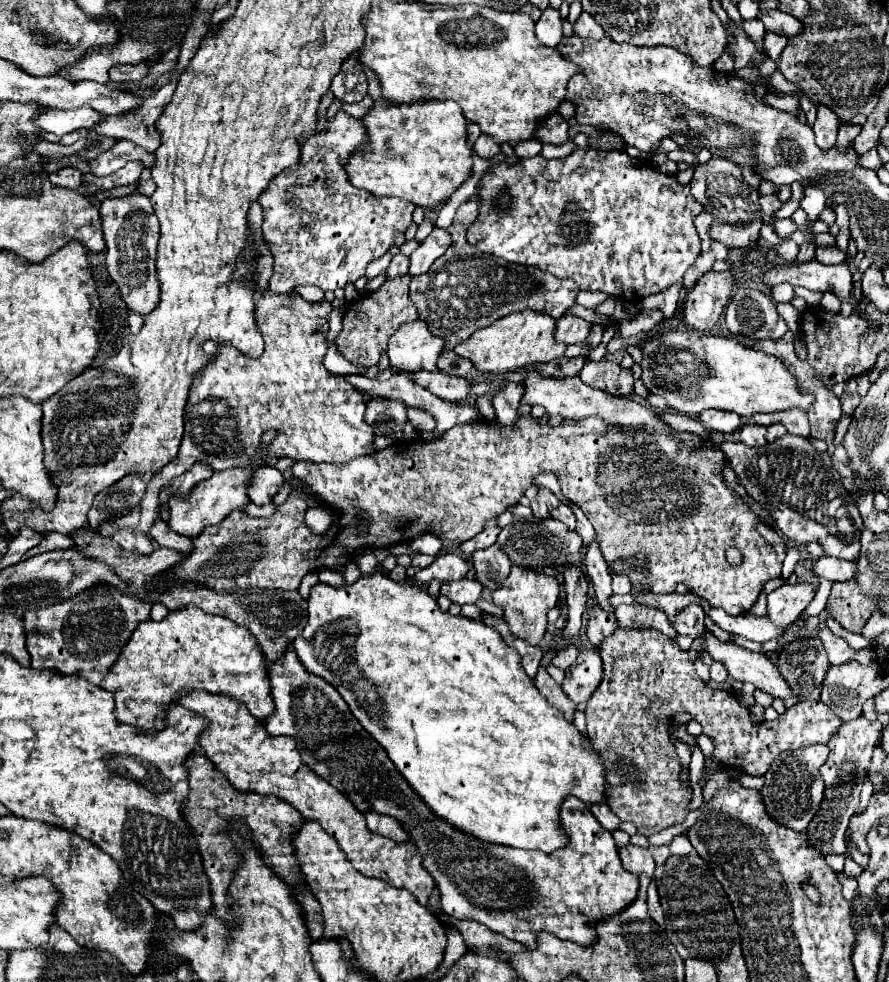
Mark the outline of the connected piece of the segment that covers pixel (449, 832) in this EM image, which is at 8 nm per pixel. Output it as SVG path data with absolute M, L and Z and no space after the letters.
M288 644L286 652L268 666L268 680L272 686L270 694L274 698L274 712L264 720L266 732L270 736L294 738L304 764L312 768L322 780L332 784L338 792L342 792L360 812L372 810L392 816L402 824L404 832L422 856L422 866L434 878L434 884L440 892L440 908L448 916L458 920L482 922L490 930L530 948L534 948L534 940L540 930L546 930L562 940L574 940L582 946L588 946L594 942L594 932L590 930L590 924L614 912L620 912L622 908L626 908L626 904L630 904L630 900L634 900L638 892L638 876L622 868L612 834L598 824L598 820L590 814L590 808L576 796L566 796L560 806L560 828L568 836L568 844L562 850L546 854L540 850L510 848L504 844L480 840L472 834L460 832L458 828L454 828L454 824L436 816L430 810L430 806L416 794L416 790L406 784L406 778L396 770L394 762L390 762L384 748L352 716L348 704L342 700L338 690L324 678L310 674L304 668L292 644Z

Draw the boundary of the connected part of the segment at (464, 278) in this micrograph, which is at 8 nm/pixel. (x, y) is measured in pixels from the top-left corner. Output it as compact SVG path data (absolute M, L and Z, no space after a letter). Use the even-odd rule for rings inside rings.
M474 200L464 202L456 210L454 222L450 224L448 232L452 236L452 244L464 245L463 250L466 252L466 256L464 254L464 256L458 256L458 258L448 262L450 268L454 264L452 272L448 272L448 274L426 272L426 274L420 274L420 276L412 276L409 284L412 302L414 304L426 304L426 308L418 308L420 320L424 320L428 324L428 330L434 336L442 338L448 348L458 344L458 332L462 332L462 328L466 328L466 324L470 324L470 328L474 328L474 332L476 332L480 328L490 326L494 320L498 320L506 314L522 312L526 308L536 310L536 312L544 312L552 318L560 318L576 304L576 296L580 292L580 288L574 284L574 280L560 280L556 276L550 276L548 272L542 272L540 268L512 264L508 260L496 258L492 254L479 252L466 242L466 228L476 218L478 218L478 204ZM464 266L466 266L466 272L460 272ZM436 292L438 292L438 300L436 300ZM450 306L456 306L456 308L450 308Z

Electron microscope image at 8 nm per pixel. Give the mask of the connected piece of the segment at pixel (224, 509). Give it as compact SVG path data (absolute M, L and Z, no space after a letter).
M228 468L214 472L212 478L202 480L196 484L186 496L174 494L168 504L170 504L170 520L168 526L170 530L182 534L182 536L198 536L202 528L214 526L220 520L224 520L232 510L242 510L246 504L250 504L248 490L250 490L250 480L254 476L254 468Z

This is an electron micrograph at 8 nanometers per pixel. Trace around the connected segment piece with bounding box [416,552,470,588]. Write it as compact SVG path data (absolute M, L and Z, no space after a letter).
M446 552L446 554L436 556L436 560L434 560L428 568L420 570L420 572L416 574L416 580L418 580L418 586L426 588L432 578L436 578L436 580L440 580L440 582L462 580L468 570L470 570L470 566L468 566L468 562L466 562L464 558L460 558L460 556L454 554L454 552Z

